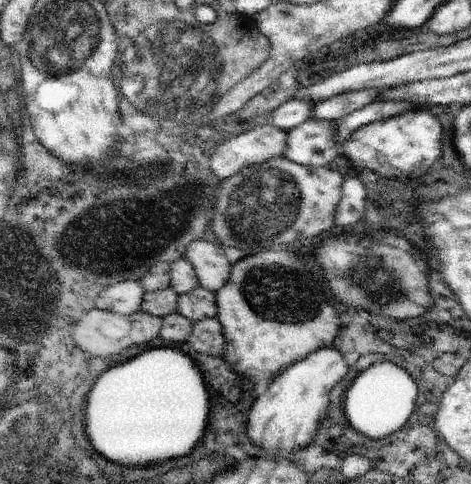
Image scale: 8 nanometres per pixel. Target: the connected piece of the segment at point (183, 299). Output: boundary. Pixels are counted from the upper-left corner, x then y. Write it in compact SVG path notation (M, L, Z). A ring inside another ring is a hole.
M198 286L188 294L178 297L175 312L187 318L192 324L214 318L218 314L216 295Z

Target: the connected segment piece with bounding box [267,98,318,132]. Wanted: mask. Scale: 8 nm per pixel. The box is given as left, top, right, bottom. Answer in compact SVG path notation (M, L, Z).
M292 98L288 102L281 104L273 113L267 124L272 124L276 128L291 131L303 122L311 118L312 111L315 109L312 99Z

